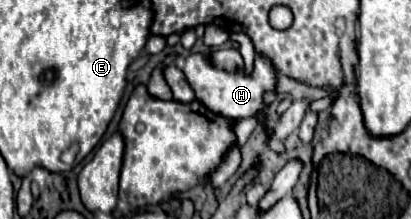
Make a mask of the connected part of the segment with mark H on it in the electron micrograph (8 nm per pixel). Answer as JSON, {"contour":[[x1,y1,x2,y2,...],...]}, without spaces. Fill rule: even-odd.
{"contour":[[189,54,185,58,185,66,183,66,183,74,189,82,189,86,193,88,195,96,199,102,203,102,211,112,221,114,221,116,231,116,231,118,251,118,257,116,259,122,265,126,267,132,267,144,273,146,273,151,283,153,285,148,281,140,273,138,273,130,269,126,267,120,267,104,263,100,265,92,277,92,277,68,271,64,269,58,257,54,255,56,255,64,251,74,245,72,223,72,219,68,215,68,205,56,201,54]]}

